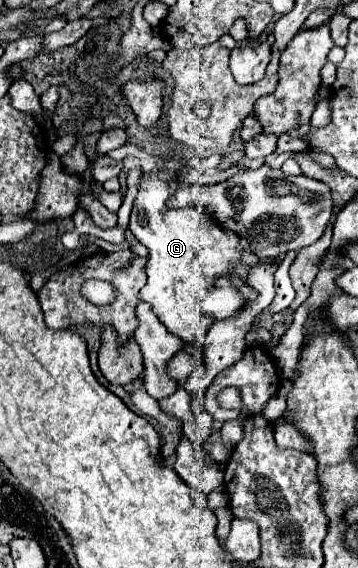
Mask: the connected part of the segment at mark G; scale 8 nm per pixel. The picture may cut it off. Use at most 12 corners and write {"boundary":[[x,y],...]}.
{"boundary":[[181,171],[143,173],[131,233],[147,301],[203,367],[211,319],[193,293],[239,265],[239,235],[195,205]]}

